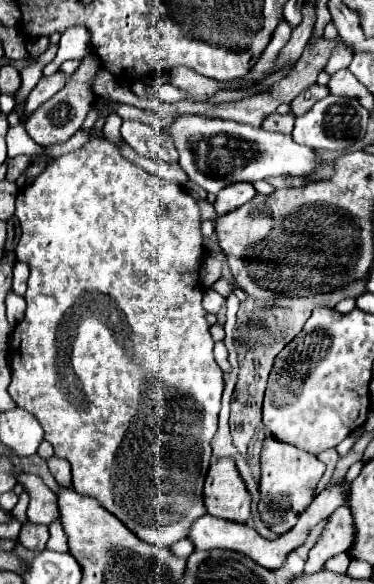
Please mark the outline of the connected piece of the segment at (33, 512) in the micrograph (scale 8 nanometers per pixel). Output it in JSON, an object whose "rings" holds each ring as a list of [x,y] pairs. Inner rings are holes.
{"rings":[[[38,495],[30,499],[27,511],[28,523],[42,523],[50,525],[54,519],[58,519],[58,505],[52,495]]]}

